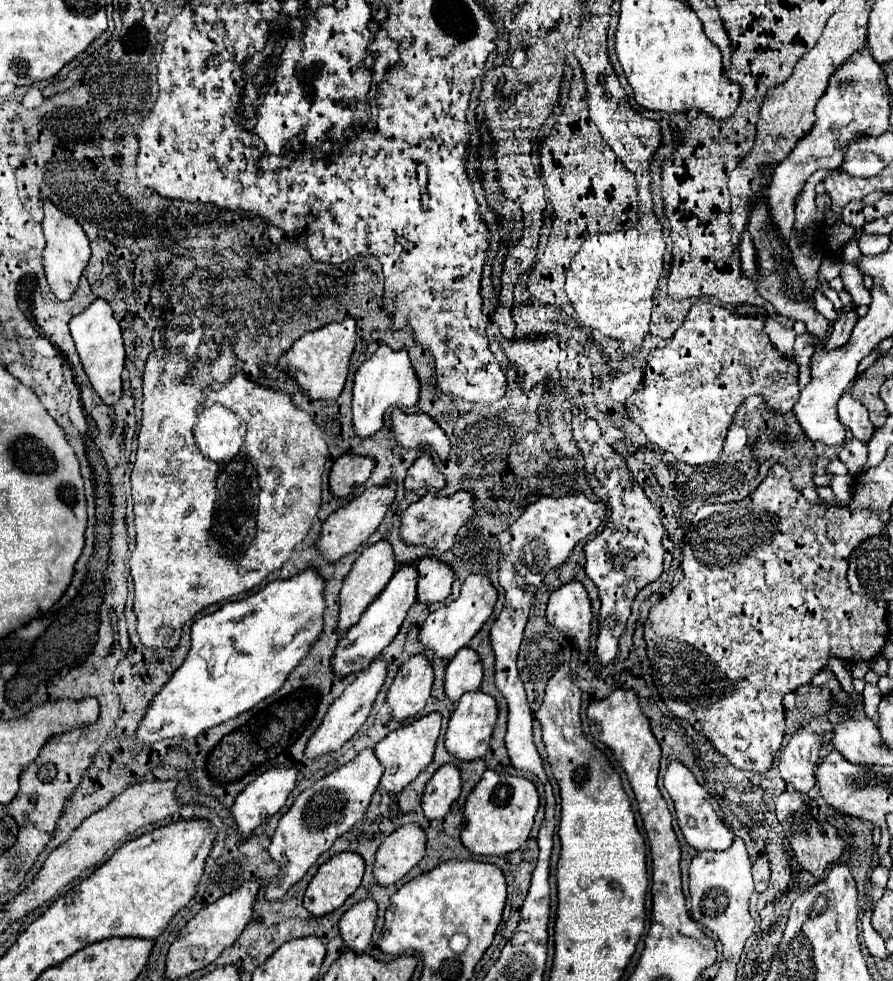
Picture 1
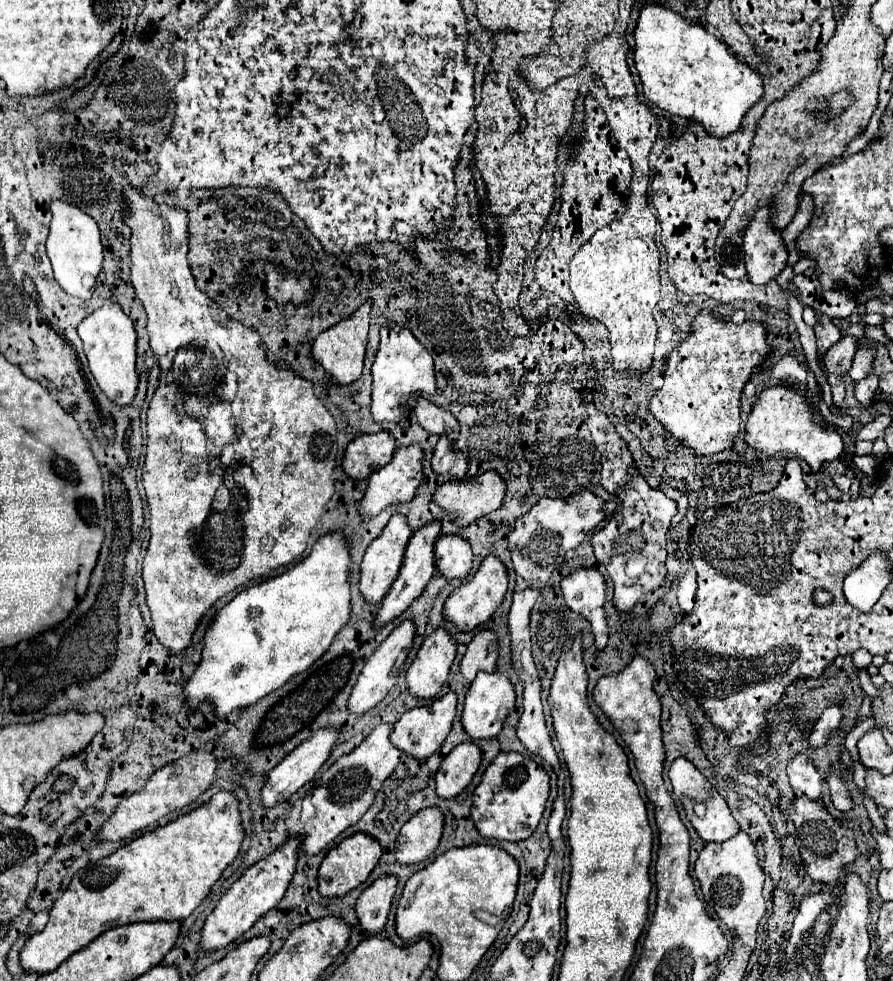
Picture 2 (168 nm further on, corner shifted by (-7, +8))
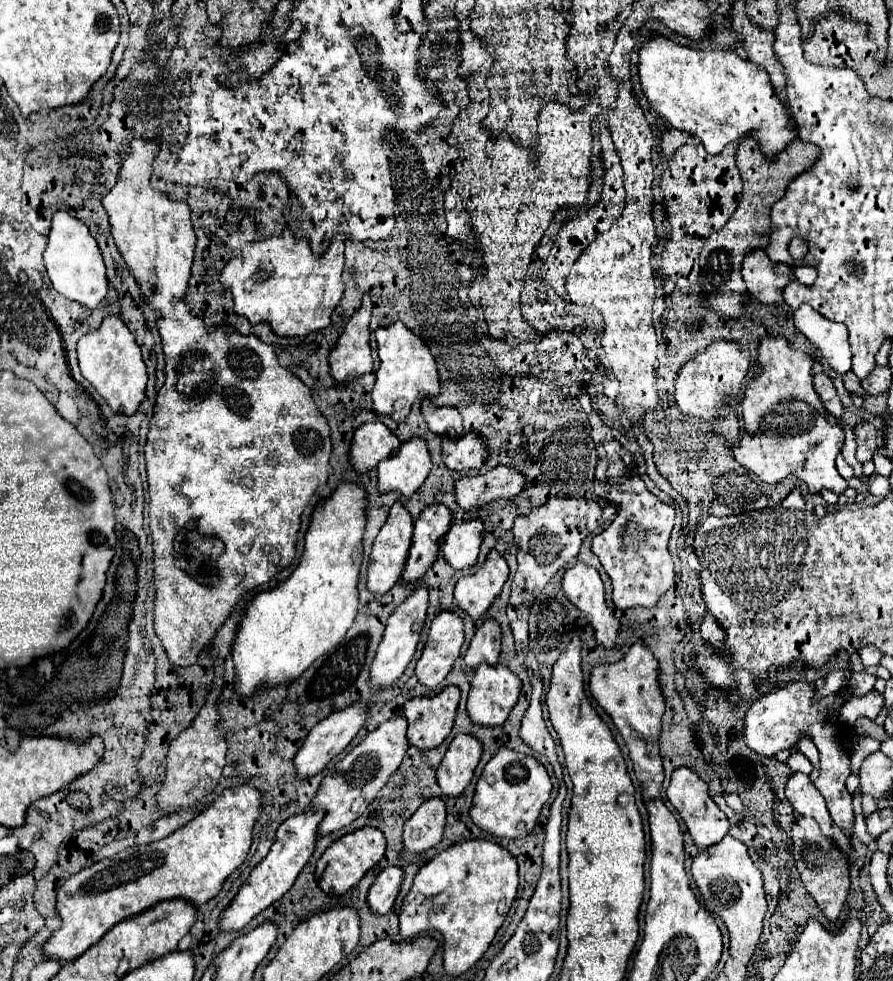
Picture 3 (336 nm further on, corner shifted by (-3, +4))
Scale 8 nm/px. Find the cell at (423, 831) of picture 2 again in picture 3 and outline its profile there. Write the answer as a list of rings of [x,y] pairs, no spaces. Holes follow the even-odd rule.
[[[442,798],[426,800],[404,824],[402,842],[410,854],[424,854],[442,840],[446,806]]]

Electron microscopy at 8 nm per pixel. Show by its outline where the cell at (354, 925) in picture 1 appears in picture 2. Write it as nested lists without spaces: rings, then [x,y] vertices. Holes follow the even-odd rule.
[[[388,874],[388,876],[374,880],[358,898],[356,912],[366,932],[376,934],[384,928],[390,906],[392,906],[392,898],[396,894],[396,886],[398,886],[398,878]]]

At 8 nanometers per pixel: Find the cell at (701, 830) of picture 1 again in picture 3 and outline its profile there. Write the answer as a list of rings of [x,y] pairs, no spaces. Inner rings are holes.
[[[684,766],[682,768],[676,768],[672,772],[672,778],[670,778],[670,786],[666,790],[666,796],[672,802],[672,806],[678,810],[678,814],[682,816],[682,820],[686,822],[686,828],[688,828],[690,836],[694,838],[694,842],[696,842],[696,846],[700,850],[706,850],[708,846],[718,844],[728,834],[730,822],[728,822],[726,814],[710,798],[706,782],[700,780],[698,774],[694,774],[692,770],[688,770]]]

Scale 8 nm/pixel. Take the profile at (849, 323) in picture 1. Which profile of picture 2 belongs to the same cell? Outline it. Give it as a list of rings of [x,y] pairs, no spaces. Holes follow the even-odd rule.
[[[846,334],[846,336],[842,336],[842,340],[838,344],[834,344],[826,352],[826,356],[822,360],[822,364],[826,368],[828,384],[832,388],[834,406],[842,406],[842,402],[844,402],[844,380],[842,378],[848,374],[854,354],[856,354],[856,338]]]

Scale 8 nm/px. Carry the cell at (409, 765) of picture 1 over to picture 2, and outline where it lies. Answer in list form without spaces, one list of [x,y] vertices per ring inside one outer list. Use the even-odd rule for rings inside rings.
[[[448,692],[442,698],[434,700],[430,706],[418,706],[418,708],[412,708],[412,710],[404,712],[402,718],[394,726],[394,732],[392,732],[390,740],[394,744],[398,744],[398,748],[404,754],[410,754],[414,758],[428,758],[430,754],[434,754],[442,746],[442,742],[450,734],[454,716],[456,716],[456,694]]]

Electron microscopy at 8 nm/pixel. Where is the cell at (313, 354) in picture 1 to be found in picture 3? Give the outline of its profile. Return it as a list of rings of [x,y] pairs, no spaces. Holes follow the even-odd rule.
[[[364,296],[362,306],[348,320],[344,332],[338,336],[336,344],[330,350],[330,356],[328,356],[330,374],[336,382],[348,382],[372,370],[372,356],[370,356],[370,344],[368,344],[370,312],[372,312],[370,296]]]

